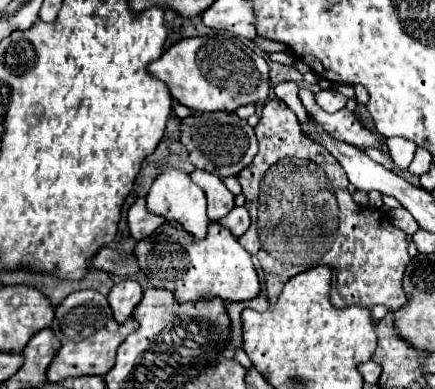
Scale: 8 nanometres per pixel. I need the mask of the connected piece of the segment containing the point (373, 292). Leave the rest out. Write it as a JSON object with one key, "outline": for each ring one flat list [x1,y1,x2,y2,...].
{"outline":[[269,101,263,107,259,125,255,127,259,139,259,153,253,163,239,173,239,183,245,195,245,207,251,215,251,227,239,237,239,243,259,259,265,273,265,289,269,301,275,303,283,291,283,285,301,271,315,265,329,265,335,273,335,287,331,289,333,307,373,307,385,305,391,311,397,311,407,303,401,281,405,267,409,263,405,233,397,229,389,215,379,209,359,207,347,191,347,175,339,161,329,155,329,151,311,139,307,139,299,127,297,115,283,101]]}

